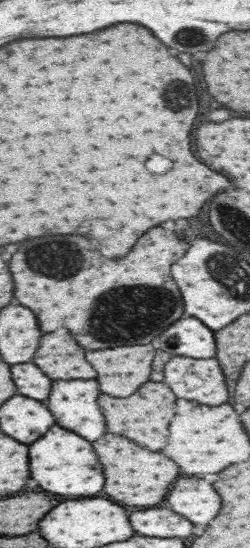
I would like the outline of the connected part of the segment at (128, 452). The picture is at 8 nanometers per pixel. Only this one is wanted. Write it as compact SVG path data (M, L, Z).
M106 433L100 441L92 443L92 449L98 455L106 479L104 493L116 503L128 507L154 507L158 501L162 501L170 485L176 481L178 465L174 465L174 461L170 461L162 453L152 453L148 449L142 449L132 441L126 441L124 437Z

